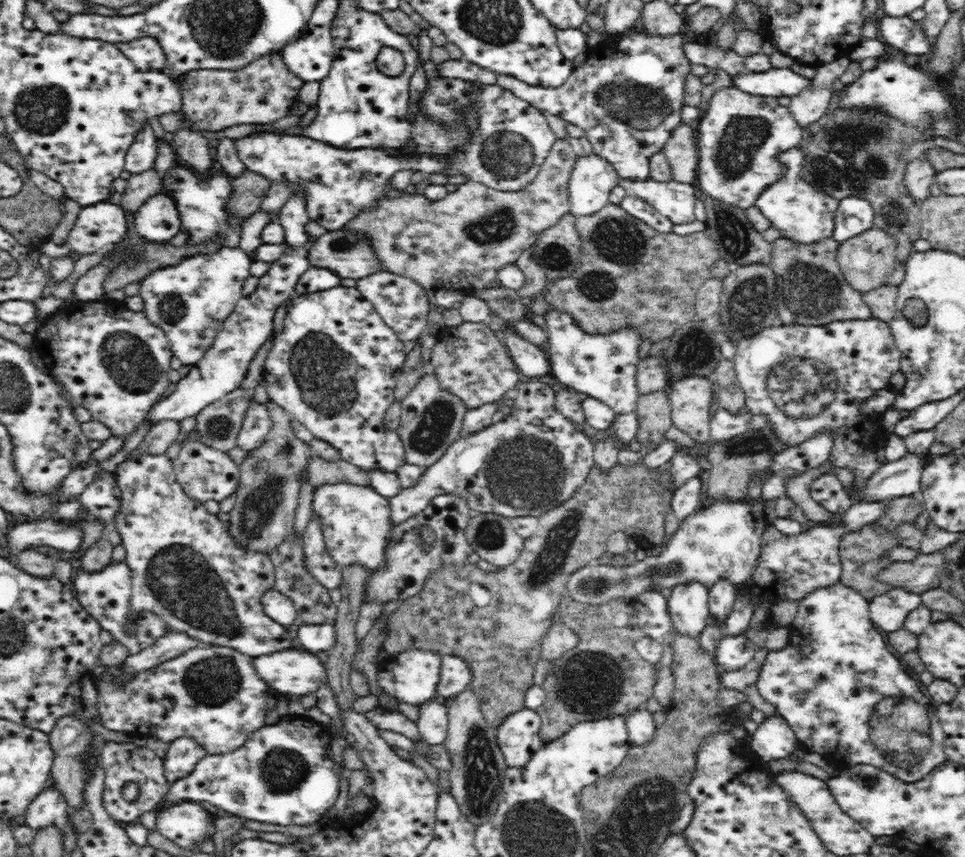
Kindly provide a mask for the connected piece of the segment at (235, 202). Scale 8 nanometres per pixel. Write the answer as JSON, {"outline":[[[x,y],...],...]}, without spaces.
{"outline":[[[245,170],[240,178],[232,181],[232,199],[227,203],[228,212],[238,219],[246,220],[260,209],[260,204],[272,183],[263,174]]]}

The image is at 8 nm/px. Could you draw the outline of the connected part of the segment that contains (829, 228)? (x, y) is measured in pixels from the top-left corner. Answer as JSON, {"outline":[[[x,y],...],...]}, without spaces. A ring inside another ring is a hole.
{"outline":[[[792,148],[791,151],[783,152],[780,158],[786,168],[784,176],[769,185],[764,192],[760,192],[754,205],[766,216],[771,227],[781,231],[784,238],[789,238],[793,242],[814,244],[824,238],[833,238],[835,212],[839,200],[816,190],[802,179],[802,168],[806,158],[803,149]]]}

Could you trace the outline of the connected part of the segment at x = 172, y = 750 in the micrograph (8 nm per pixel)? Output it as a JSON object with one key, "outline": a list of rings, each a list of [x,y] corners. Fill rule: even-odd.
{"outline":[[[192,738],[174,739],[163,758],[164,776],[169,783],[182,779],[193,771],[198,761],[208,755]]]}

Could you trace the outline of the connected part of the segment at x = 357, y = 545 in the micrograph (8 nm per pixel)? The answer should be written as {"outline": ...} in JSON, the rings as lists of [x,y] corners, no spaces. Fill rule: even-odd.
{"outline":[[[336,483],[316,486],[312,496],[312,516],[319,516],[322,534],[329,555],[335,563],[344,567],[348,564],[363,566],[369,574],[384,567],[387,560],[386,546],[391,540],[392,514],[388,498],[370,486]]]}

